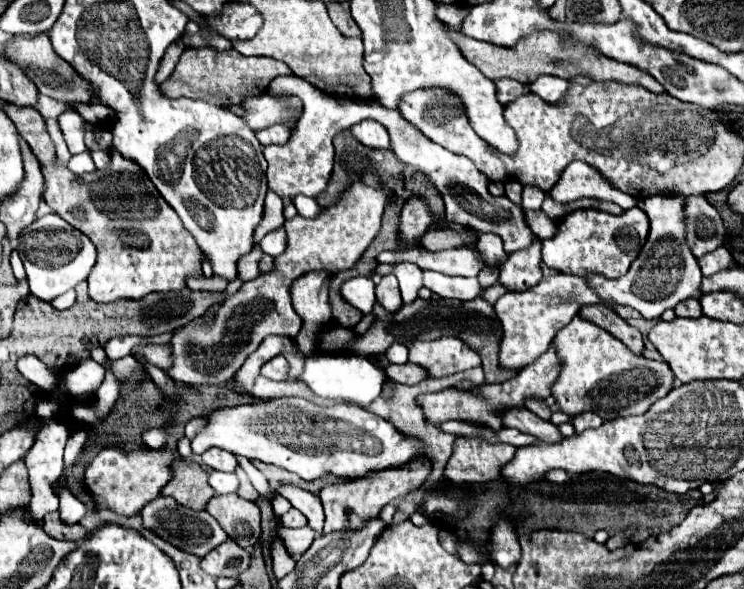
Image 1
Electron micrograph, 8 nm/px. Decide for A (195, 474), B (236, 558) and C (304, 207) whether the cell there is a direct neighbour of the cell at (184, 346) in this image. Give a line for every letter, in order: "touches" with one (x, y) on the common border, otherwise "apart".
A: apart
B: apart
C: touches (312, 218)

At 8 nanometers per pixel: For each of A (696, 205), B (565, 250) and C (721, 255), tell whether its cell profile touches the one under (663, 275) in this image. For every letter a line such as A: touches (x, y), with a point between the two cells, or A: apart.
A: touches (684, 231)
B: touches (635, 257)
C: touches (699, 267)

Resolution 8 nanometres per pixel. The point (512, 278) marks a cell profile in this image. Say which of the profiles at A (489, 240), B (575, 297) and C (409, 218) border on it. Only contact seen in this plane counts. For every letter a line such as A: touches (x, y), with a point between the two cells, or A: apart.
A: touches (506, 260)
B: touches (526, 288)
C: apart

